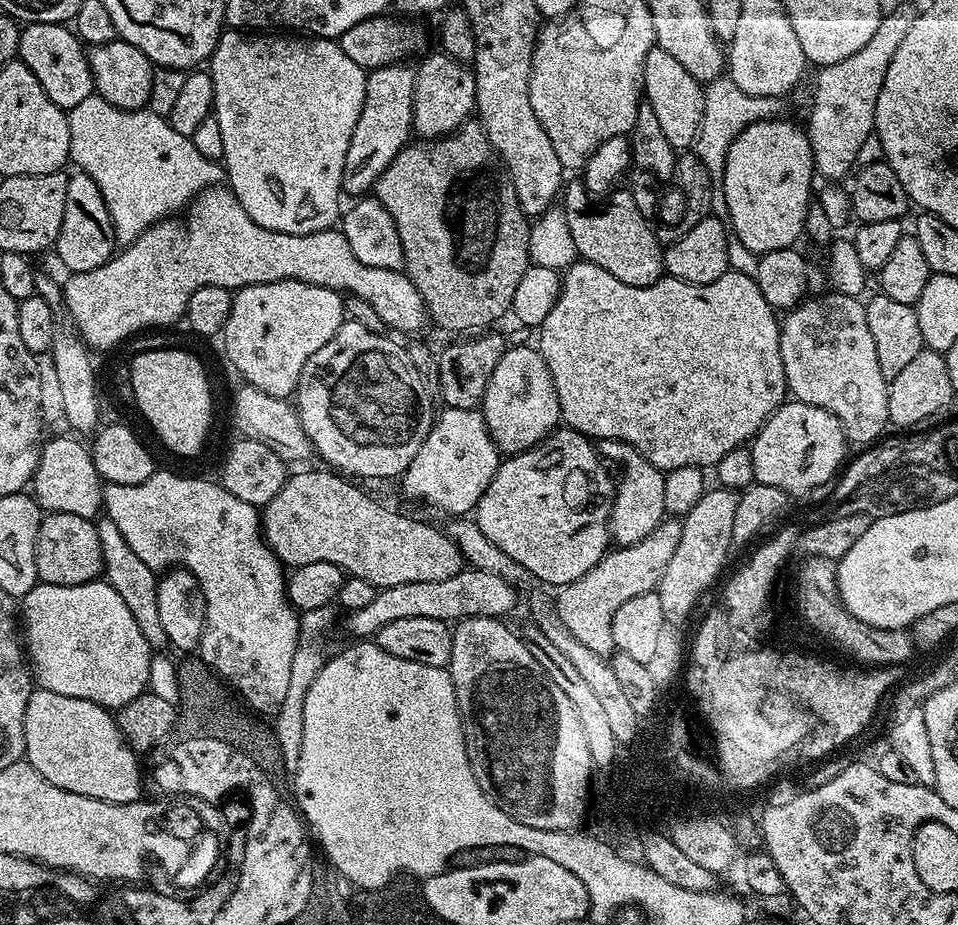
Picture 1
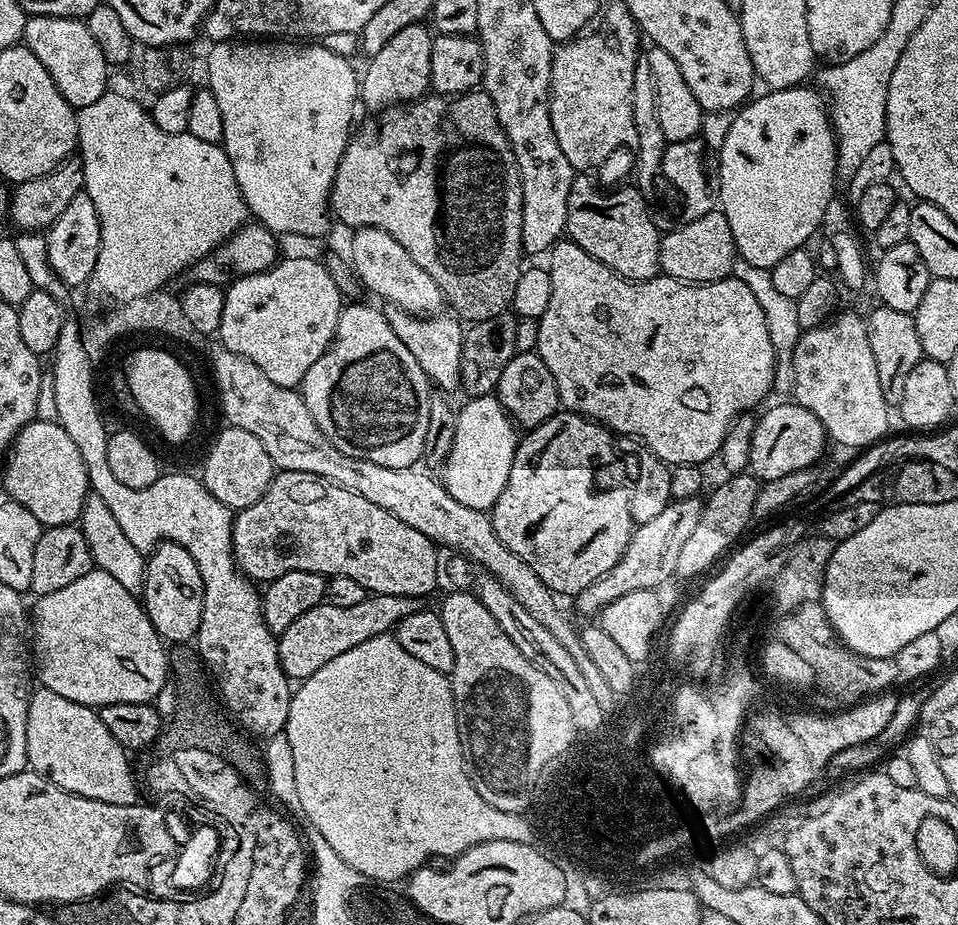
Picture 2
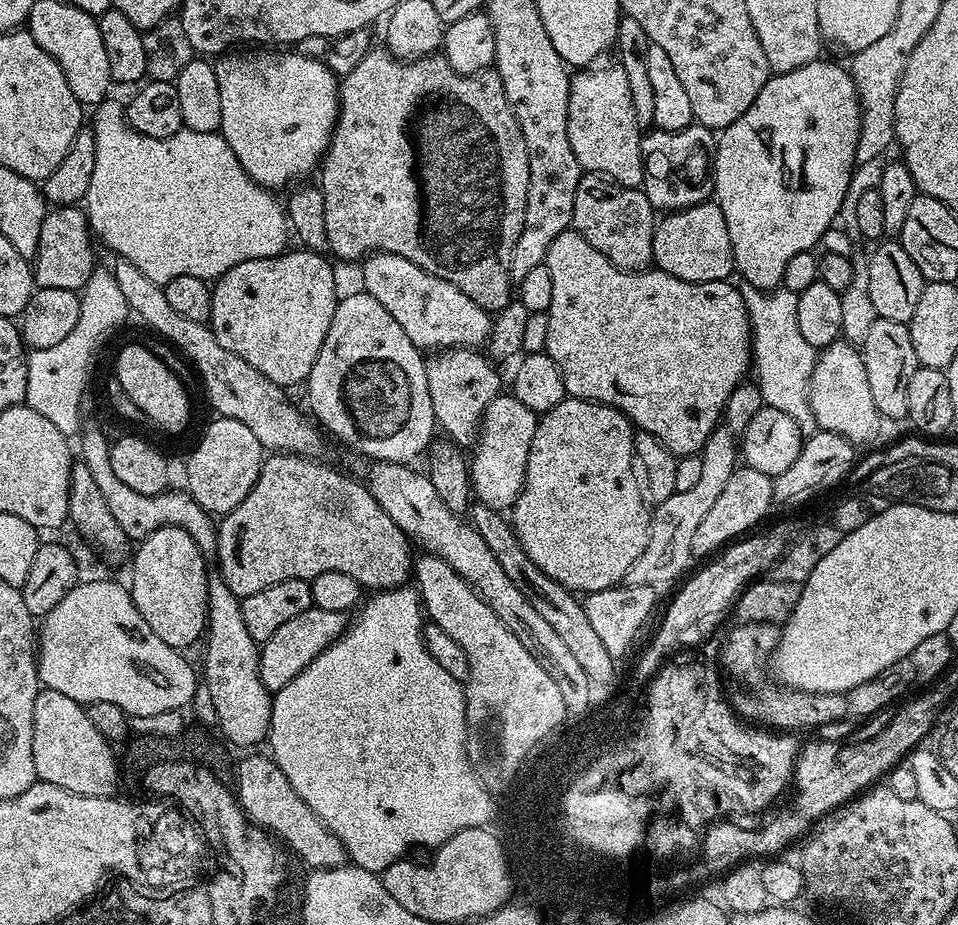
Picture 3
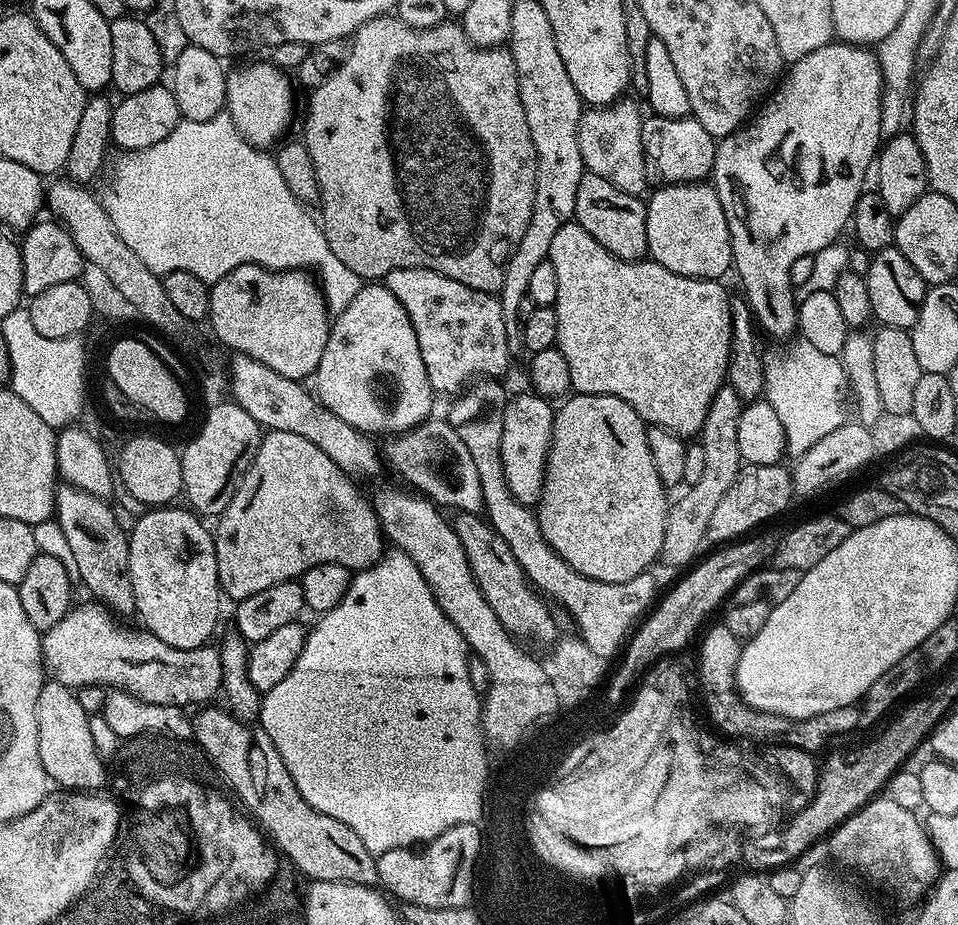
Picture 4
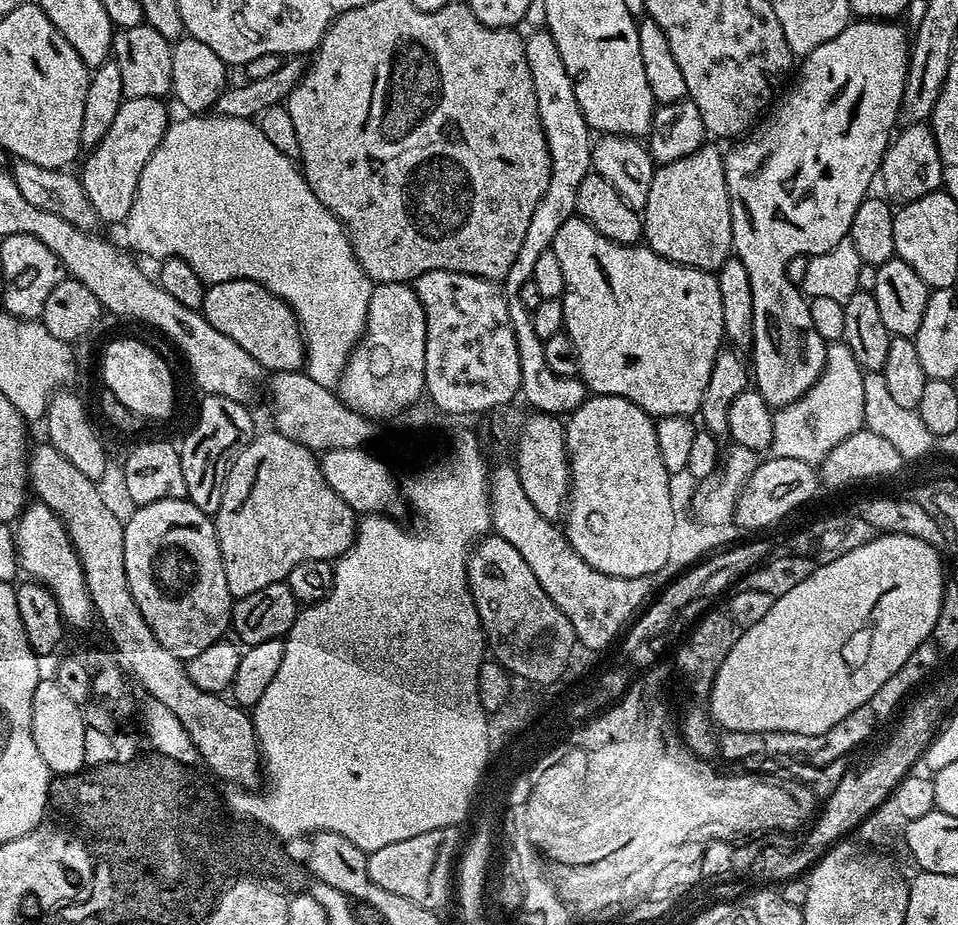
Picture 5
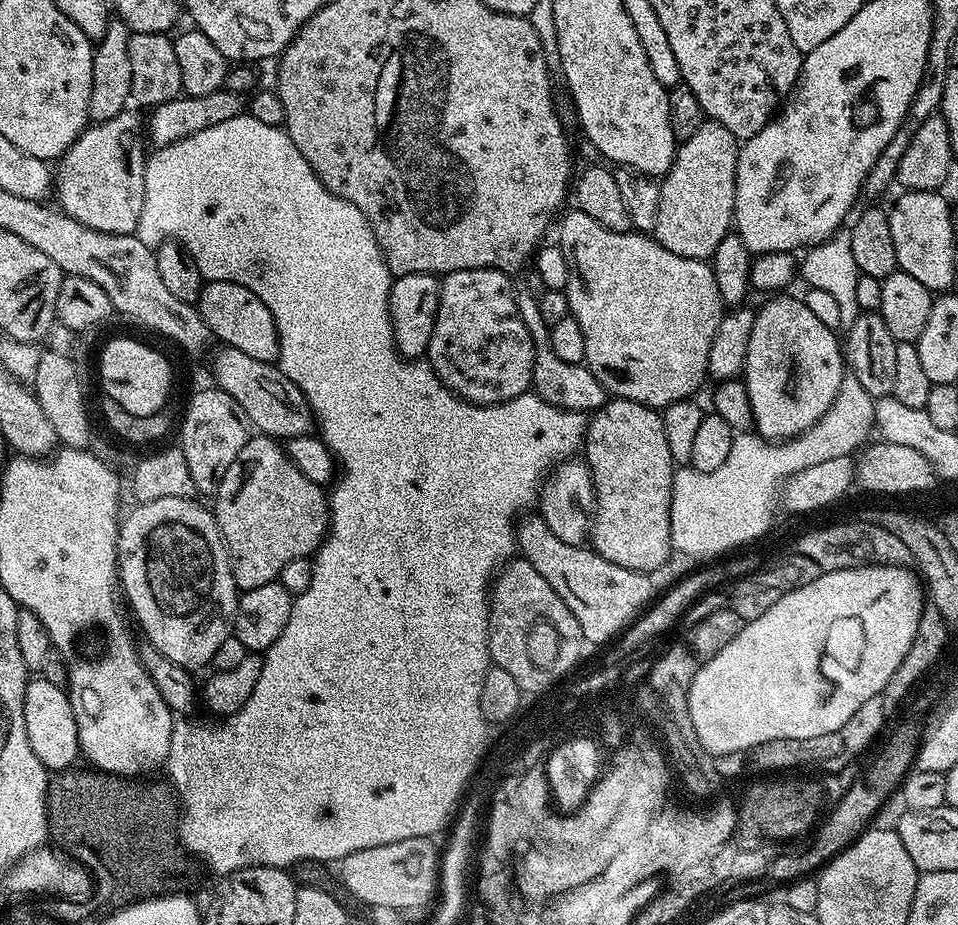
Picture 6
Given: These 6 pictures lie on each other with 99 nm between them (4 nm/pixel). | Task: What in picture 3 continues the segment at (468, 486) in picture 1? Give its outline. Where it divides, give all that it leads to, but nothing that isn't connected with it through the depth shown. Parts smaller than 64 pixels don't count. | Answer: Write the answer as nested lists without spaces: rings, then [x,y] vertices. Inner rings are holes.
[[[511,394],[495,396],[490,406],[486,406],[480,420],[478,443],[474,448],[476,453],[470,456],[470,477],[475,499],[487,508],[508,510],[520,497],[537,419],[538,414],[530,410],[530,406],[522,406],[522,402]]]

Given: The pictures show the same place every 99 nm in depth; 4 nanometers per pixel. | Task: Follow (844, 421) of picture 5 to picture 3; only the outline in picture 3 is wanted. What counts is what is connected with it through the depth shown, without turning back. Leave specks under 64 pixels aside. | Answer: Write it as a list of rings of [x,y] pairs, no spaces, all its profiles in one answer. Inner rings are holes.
[[[746,283],[739,285],[746,302],[748,321],[752,327],[752,358],[754,376],[760,385],[765,405],[774,410],[788,412],[798,422],[801,433],[817,431],[816,419],[808,401],[810,374],[816,365],[817,349],[812,348],[798,330],[798,295],[783,286],[775,290],[755,288]]]

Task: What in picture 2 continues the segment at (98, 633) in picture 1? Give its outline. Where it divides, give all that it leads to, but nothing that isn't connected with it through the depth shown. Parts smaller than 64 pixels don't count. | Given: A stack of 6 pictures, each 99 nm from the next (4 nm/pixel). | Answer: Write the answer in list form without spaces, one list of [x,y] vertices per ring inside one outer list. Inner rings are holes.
[[[99,570],[87,572],[78,582],[70,582],[70,586],[62,586],[62,590],[54,590],[54,594],[46,594],[35,601],[37,604],[30,608],[30,632],[31,647],[34,649],[34,672],[39,683],[43,687],[54,690],[54,694],[62,694],[62,698],[70,698],[70,702],[85,704],[88,708],[99,708],[104,704],[114,702],[138,702],[139,704],[151,704],[157,698],[156,695],[164,688],[164,683],[170,680],[170,665],[166,651],[165,641],[160,639],[150,618],[144,612],[143,603],[126,586],[119,584],[115,578],[110,578],[110,574]]]

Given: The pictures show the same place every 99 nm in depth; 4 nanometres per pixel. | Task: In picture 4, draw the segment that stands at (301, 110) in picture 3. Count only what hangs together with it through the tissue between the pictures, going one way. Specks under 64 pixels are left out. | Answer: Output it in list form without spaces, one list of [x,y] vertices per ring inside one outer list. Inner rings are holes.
[[[270,62],[248,64],[245,68],[231,69],[228,72],[228,81],[226,82],[227,114],[234,122],[236,129],[258,148],[271,149],[292,124],[293,81],[291,79],[288,81],[284,76],[287,75]]]

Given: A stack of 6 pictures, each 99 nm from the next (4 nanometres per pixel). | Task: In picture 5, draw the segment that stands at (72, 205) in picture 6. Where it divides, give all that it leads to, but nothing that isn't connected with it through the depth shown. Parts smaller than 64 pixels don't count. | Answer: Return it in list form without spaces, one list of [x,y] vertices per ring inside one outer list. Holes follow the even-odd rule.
[[[161,97],[126,98],[118,106],[118,114],[106,138],[83,157],[84,169],[78,175],[86,192],[86,198],[94,206],[97,217],[108,224],[119,225],[130,214],[138,190],[138,178],[154,150],[162,142],[170,123],[168,108]]]

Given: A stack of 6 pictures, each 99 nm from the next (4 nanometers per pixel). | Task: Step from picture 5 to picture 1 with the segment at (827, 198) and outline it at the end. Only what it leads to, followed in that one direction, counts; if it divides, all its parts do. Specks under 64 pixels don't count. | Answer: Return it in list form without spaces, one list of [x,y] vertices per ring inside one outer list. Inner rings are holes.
[[[788,118],[758,120],[746,126],[746,130],[742,130],[738,138],[734,138],[726,156],[722,181],[728,207],[726,220],[742,246],[757,254],[793,247],[797,243],[795,240],[805,235],[807,210],[814,200],[814,167],[808,133],[801,125],[799,128],[790,121]]]

